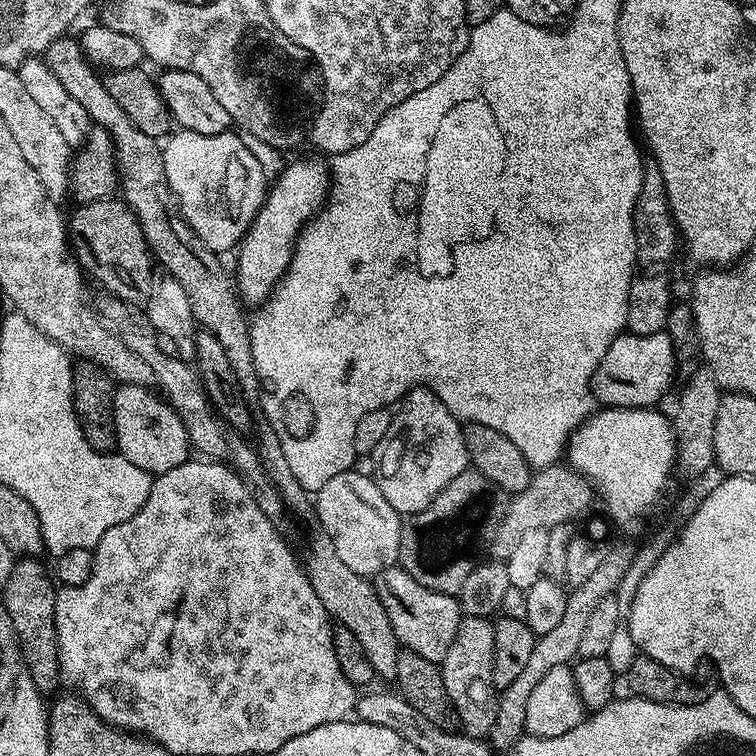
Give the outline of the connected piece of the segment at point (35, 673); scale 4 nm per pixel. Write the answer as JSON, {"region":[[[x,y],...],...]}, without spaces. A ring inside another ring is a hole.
{"region":[[[20,558],[12,565],[10,578],[2,585],[4,600],[2,607],[8,611],[10,618],[14,622],[14,630],[18,634],[20,643],[24,646],[24,657],[26,666],[30,666],[30,674],[34,678],[34,686],[38,686],[41,694],[55,693],[56,687],[61,687],[60,679],[60,659],[58,658],[58,638],[56,637],[56,627],[54,626],[54,602],[58,591],[53,577],[46,569],[40,565],[41,561],[36,558]]]}

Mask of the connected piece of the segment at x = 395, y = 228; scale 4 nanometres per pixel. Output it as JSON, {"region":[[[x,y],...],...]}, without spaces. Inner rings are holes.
{"region":[[[588,8],[588,9],[586,9],[586,10],[585,10],[585,12],[580,12],[580,11],[581,11],[581,10],[576,10],[576,11],[573,11],[573,12],[572,12],[572,13],[571,13],[571,16],[570,16],[570,19],[569,19],[569,20],[568,20],[568,21],[567,21],[567,24],[568,24],[568,23],[569,23],[569,24],[568,24],[568,29],[566,29],[566,30],[565,30],[565,32],[556,32],[556,31],[560,31],[560,30],[553,30],[553,29],[552,29],[552,28],[551,28],[551,27],[548,27],[548,26],[541,26],[541,25],[539,25],[539,24],[531,24],[531,23],[530,23],[530,22],[526,22],[526,21],[525,21],[525,20],[523,20],[523,19],[522,19],[522,18],[518,18],[518,14],[514,14],[514,13],[513,13],[513,12],[509,12],[509,11],[507,11],[507,10],[501,10],[501,11],[499,11],[499,12],[495,12],[495,13],[494,13],[494,14],[490,14],[490,18],[486,18],[486,22],[482,22],[482,23],[481,23],[481,24],[477,24],[477,25],[475,25],[475,27],[473,27],[473,28],[472,28],[472,29],[471,29],[471,31],[469,31],[469,33],[468,33],[468,45],[467,45],[467,46],[466,46],[466,50],[465,50],[465,51],[464,51],[464,53],[462,53],[462,54],[461,54],[461,56],[460,56],[460,57],[458,57],[458,58],[457,58],[457,60],[456,60],[456,61],[455,61],[455,62],[453,62],[453,64],[452,64],[452,65],[451,65],[451,66],[450,66],[450,70],[446,70],[446,74],[442,74],[442,78],[441,78],[441,79],[440,79],[440,80],[439,80],[439,81],[438,81],[438,82],[434,82],[434,86],[426,86],[426,90],[418,90],[418,94],[410,94],[410,98],[406,98],[406,102],[398,102],[398,106],[394,106],[394,107],[393,107],[393,108],[392,108],[392,109],[390,109],[390,111],[388,111],[388,112],[387,112],[387,113],[386,113],[386,114],[385,114],[385,116],[383,116],[383,117],[382,117],[382,119],[381,119],[381,120],[380,120],[380,121],[379,121],[379,122],[378,122],[378,126],[374,126],[374,130],[373,130],[373,131],[372,131],[372,133],[371,133],[371,134],[370,134],[370,138],[366,138],[366,142],[362,142],[362,146],[354,146],[354,150],[346,150],[346,151],[345,151],[345,152],[338,152],[338,153],[335,153],[335,155],[333,155],[333,156],[332,156],[332,157],[331,157],[331,160],[330,160],[330,191],[329,191],[329,194],[328,194],[328,198],[327,198],[327,201],[326,201],[326,206],[325,206],[325,207],[323,207],[323,208],[321,208],[321,209],[320,209],[320,211],[319,211],[319,212],[317,212],[317,213],[316,213],[316,215],[315,215],[315,217],[314,217],[314,219],[313,219],[313,220],[312,220],[312,221],[311,221],[311,222],[309,222],[309,223],[307,223],[307,224],[305,224],[305,226],[304,226],[304,231],[303,231],[303,232],[301,232],[301,233],[300,233],[300,236],[299,236],[299,237],[298,237],[298,238],[297,238],[297,240],[296,240],[296,249],[295,249],[295,250],[294,250],[294,254],[293,254],[293,255],[292,255],[292,261],[291,261],[291,262],[290,262],[290,266],[289,266],[289,267],[288,267],[288,268],[287,268],[287,269],[286,269],[286,270],[285,270],[285,272],[284,272],[284,276],[283,276],[283,277],[282,277],[282,278],[281,278],[281,280],[280,280],[280,283],[279,283],[279,284],[277,284],[277,285],[276,285],[276,290],[275,290],[275,292],[273,292],[273,293],[272,293],[272,295],[271,295],[271,296],[269,296],[269,297],[268,297],[268,299],[267,299],[267,300],[265,300],[265,301],[264,301],[264,303],[263,303],[263,305],[262,305],[262,307],[261,307],[261,308],[260,308],[260,309],[259,309],[259,311],[257,311],[257,312],[260,312],[260,311],[261,311],[261,312],[260,312],[260,313],[258,313],[258,314],[257,314],[257,316],[256,316],[256,317],[255,317],[255,316],[254,316],[254,315],[253,315],[253,316],[252,316],[252,317],[251,317],[251,320],[250,320],[250,327],[251,327],[251,328],[272,328],[272,392],[271,392],[271,395],[272,395],[272,413],[270,413],[270,415],[268,415],[268,416],[267,416],[267,417],[266,417],[266,422],[267,422],[267,423],[268,423],[268,424],[269,424],[269,425],[270,425],[270,427],[271,427],[271,428],[273,428],[273,430],[274,430],[274,431],[275,431],[275,432],[276,432],[276,433],[277,433],[277,434],[278,434],[278,438],[279,438],[279,439],[280,439],[280,441],[281,441],[281,442],[282,442],[282,450],[283,450],[283,451],[284,451],[284,453],[285,453],[285,454],[286,454],[286,462],[290,462],[290,470],[294,470],[294,478],[298,478],[298,482],[299,482],[299,483],[300,483],[300,484],[301,484],[301,485],[302,485],[302,486],[303,486],[303,488],[304,488],[304,489],[306,489],[306,490],[307,490],[307,491],[308,491],[308,493],[309,493],[309,494],[312,494],[312,493],[315,493],[315,492],[316,492],[316,491],[317,491],[317,489],[319,489],[319,488],[321,488],[321,487],[322,487],[322,486],[326,486],[326,482],[330,482],[330,478],[334,478],[334,474],[342,474],[342,473],[343,473],[343,472],[346,472],[346,471],[349,471],[349,469],[351,469],[351,468],[352,468],[352,467],[353,467],[353,465],[355,465],[355,464],[352,464],[352,463],[354,463],[354,462],[356,462],[356,463],[357,463],[357,460],[358,460],[358,457],[357,457],[357,455],[356,455],[356,451],[355,451],[355,450],[354,450],[354,430],[358,430],[358,422],[362,422],[362,414],[366,414],[366,413],[367,413],[367,412],[371,412],[371,411],[372,411],[372,409],[373,409],[373,408],[388,408],[388,407],[389,407],[389,406],[396,406],[396,405],[399,405],[399,404],[400,404],[400,403],[401,403],[401,401],[403,401],[403,399],[404,399],[404,397],[405,397],[405,396],[407,396],[407,395],[408,395],[408,393],[409,393],[409,392],[411,392],[411,391],[412,391],[412,389],[413,389],[413,388],[415,388],[415,387],[417,387],[417,386],[423,386],[423,387],[425,387],[425,388],[428,388],[428,389],[430,389],[430,390],[431,390],[431,391],[432,391],[432,393],[434,393],[434,394],[435,394],[435,396],[436,396],[436,397],[438,397],[438,399],[439,399],[439,400],[441,400],[441,401],[442,401],[442,402],[443,402],[443,404],[445,404],[445,406],[447,406],[447,408],[449,408],[449,410],[451,410],[451,412],[452,412],[452,414],[453,414],[453,416],[455,416],[455,417],[456,417],[456,419],[457,419],[457,420],[459,420],[459,421],[461,421],[461,422],[471,422],[471,423],[474,423],[474,424],[481,424],[481,425],[482,425],[482,426],[490,426],[490,430],[498,430],[498,434],[506,434],[506,438],[510,438],[510,442],[514,442],[514,446],[518,446],[518,450],[522,450],[522,454],[523,454],[523,455],[524,455],[524,457],[525,457],[525,458],[526,458],[526,462],[527,462],[527,463],[528,463],[528,464],[529,464],[529,465],[530,465],[530,466],[531,466],[531,467],[532,467],[532,468],[533,468],[533,469],[536,469],[536,470],[539,470],[539,469],[542,469],[542,468],[550,468],[550,467],[553,467],[553,465],[555,465],[555,464],[556,464],[556,463],[557,463],[557,461],[559,461],[559,460],[556,460],[556,459],[558,459],[558,458],[559,458],[559,456],[560,456],[560,459],[561,459],[561,457],[563,457],[563,456],[564,456],[564,455],[565,455],[565,452],[566,452],[566,449],[567,449],[567,446],[568,446],[568,440],[569,440],[569,439],[570,439],[570,438],[571,438],[571,436],[573,436],[573,435],[574,435],[574,433],[576,433],[576,430],[577,430],[577,428],[579,428],[579,427],[580,427],[580,425],[581,425],[581,424],[583,424],[583,423],[584,423],[584,421],[585,421],[585,420],[587,420],[587,419],[588,419],[588,417],[589,417],[589,416],[591,416],[591,415],[592,415],[592,413],[593,413],[593,412],[595,412],[595,411],[597,411],[597,408],[598,408],[598,401],[597,401],[597,399],[596,399],[596,394],[595,394],[595,391],[594,391],[594,377],[595,377],[595,374],[596,374],[596,368],[597,368],[597,367],[598,367],[598,365],[600,365],[600,363],[601,363],[601,362],[602,362],[602,358],[603,358],[603,357],[604,357],[604,355],[605,355],[605,354],[606,354],[606,350],[610,350],[610,346],[611,346],[611,345],[612,345],[612,344],[613,344],[613,342],[615,342],[615,341],[616,341],[616,337],[617,337],[617,336],[619,336],[619,335],[621,335],[621,333],[623,333],[623,332],[624,332],[624,331],[625,331],[625,328],[626,328],[626,325],[627,325],[627,323],[628,323],[628,291],[629,291],[629,290],[630,290],[630,282],[631,282],[631,281],[632,281],[632,277],[633,277],[633,275],[634,275],[634,269],[632,269],[632,267],[634,267],[634,266],[635,266],[635,267],[637,267],[637,264],[638,264],[638,261],[637,261],[637,258],[636,258],[636,235],[635,235],[635,234],[634,234],[634,202],[635,202],[635,201],[636,201],[636,199],[637,199],[637,198],[638,198],[638,190],[642,190],[642,182],[643,182],[643,181],[644,181],[644,166],[645,166],[645,163],[646,163],[646,160],[645,160],[645,157],[644,157],[644,158],[642,158],[642,157],[640,157],[640,148],[639,148],[639,146],[638,146],[638,145],[636,145],[636,138],[637,138],[637,140],[638,140],[638,136],[637,136],[637,133],[636,133],[636,132],[635,132],[635,131],[634,131],[634,118],[626,118],[626,134],[624,134],[624,88],[622,88],[622,86],[620,86],[620,82],[618,82],[618,80],[616,80],[616,78],[612,78],[612,76],[610,76],[610,74],[606,74],[606,72],[604,72],[604,68],[602,68],[602,64],[604,64],[604,62],[606,62],[606,60],[616,60],[616,58],[602,58],[602,56],[606,56],[606,54],[610,54],[610,52],[614,52],[614,50],[618,50],[618,49],[620,49],[620,47],[619,47],[619,46],[618,46],[618,42],[606,42],[606,40],[610,40],[610,38],[615,38],[615,37],[616,37],[616,16],[615,16],[615,15],[613,15],[613,13],[611,13],[611,14],[610,14],[610,13],[608,13],[608,12],[603,12],[603,10],[602,10],[602,9],[600,9],[600,8]]]}

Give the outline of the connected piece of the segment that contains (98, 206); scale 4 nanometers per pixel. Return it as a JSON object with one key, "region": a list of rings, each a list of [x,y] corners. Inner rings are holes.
{"region":[[[109,198],[80,204],[77,209],[66,224],[70,233],[70,248],[77,261],[84,262],[87,256],[92,259],[88,268],[100,279],[105,293],[122,301],[143,301],[150,288],[148,279],[152,276],[154,257],[132,207],[123,199]]]}

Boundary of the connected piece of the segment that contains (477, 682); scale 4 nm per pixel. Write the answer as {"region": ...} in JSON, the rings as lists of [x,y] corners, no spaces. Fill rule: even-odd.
{"region":[[[461,615],[458,634],[450,650],[446,650],[446,658],[439,663],[446,694],[450,694],[459,727],[466,736],[487,737],[498,718],[498,690],[492,681],[495,633],[489,617]]]}

